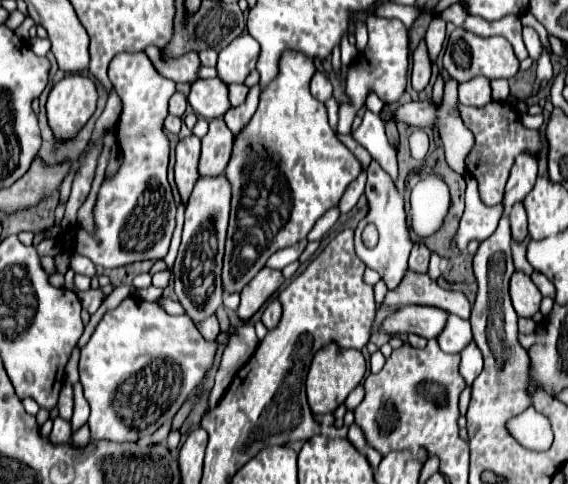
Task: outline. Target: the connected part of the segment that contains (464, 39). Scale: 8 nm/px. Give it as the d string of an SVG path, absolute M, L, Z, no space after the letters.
M455 28L453 34L449 36L445 56L443 56L443 68L451 78L457 82L467 82L477 76L485 76L489 80L493 78L513 78L519 70L519 60L513 52L513 46L501 38L501 36L491 36L491 38L479 38L463 28Z

